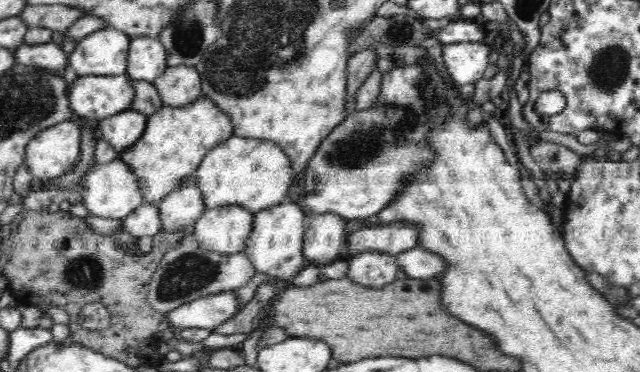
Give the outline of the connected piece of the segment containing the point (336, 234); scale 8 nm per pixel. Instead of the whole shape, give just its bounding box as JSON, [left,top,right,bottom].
[302,213,351,266]

